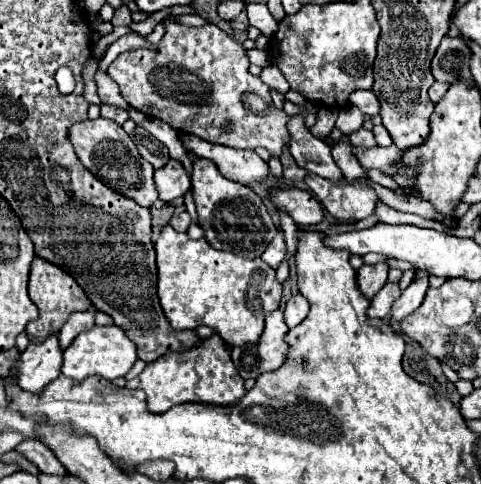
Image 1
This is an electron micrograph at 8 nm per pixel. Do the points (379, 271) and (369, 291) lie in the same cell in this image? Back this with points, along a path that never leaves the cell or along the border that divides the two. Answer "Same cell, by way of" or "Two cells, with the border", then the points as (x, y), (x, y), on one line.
Same cell, by way of (372, 288)

